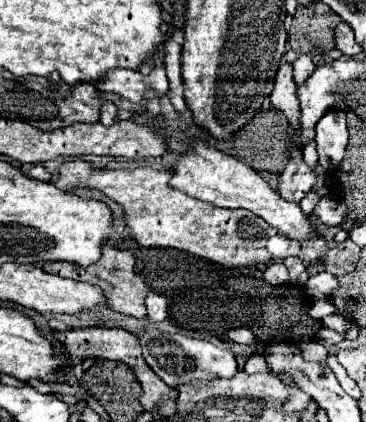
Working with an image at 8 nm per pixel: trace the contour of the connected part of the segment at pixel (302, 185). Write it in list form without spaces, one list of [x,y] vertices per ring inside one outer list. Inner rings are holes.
[[[295,143],[291,147],[291,159],[289,165],[285,167],[285,171],[279,175],[279,183],[277,183],[277,193],[285,199],[285,201],[293,201],[293,203],[301,203],[301,199],[311,191],[313,183],[317,177],[323,177],[323,169],[317,165],[317,169],[309,169],[303,163],[303,155],[301,149],[295,149]]]

